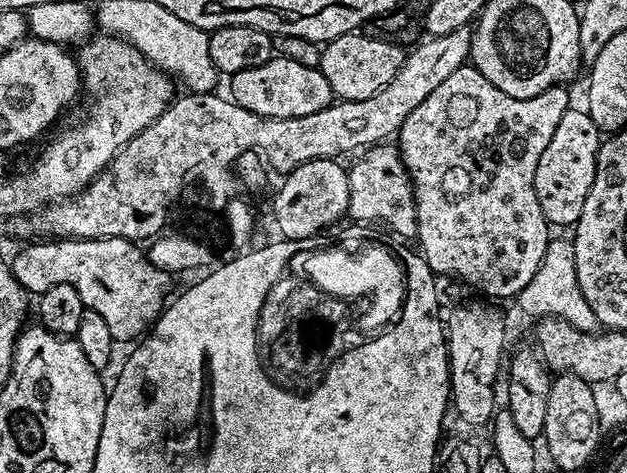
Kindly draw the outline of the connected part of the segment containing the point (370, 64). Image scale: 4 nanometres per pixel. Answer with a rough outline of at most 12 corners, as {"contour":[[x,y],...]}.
{"contour":[[363,33],[322,47],[319,71],[344,102],[397,76],[402,45]]}

